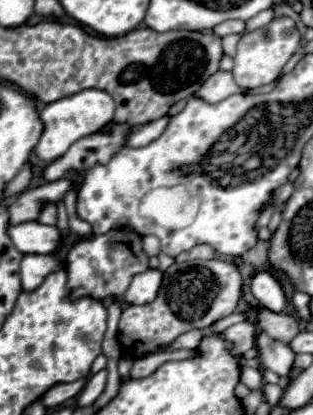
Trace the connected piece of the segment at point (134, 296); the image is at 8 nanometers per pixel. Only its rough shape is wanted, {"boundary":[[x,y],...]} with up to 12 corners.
{"boundary":[[147,269],[133,277],[125,303],[151,303],[159,291],[161,271]]}

